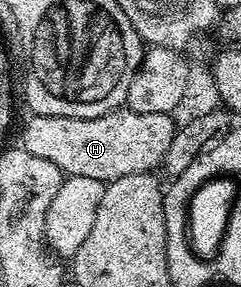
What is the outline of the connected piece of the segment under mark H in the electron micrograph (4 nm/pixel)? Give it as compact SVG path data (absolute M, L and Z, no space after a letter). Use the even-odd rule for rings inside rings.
M129 108L109 110L95 118L73 118L72 116L40 116L30 114L22 126L21 149L32 152L32 156L41 156L56 164L66 176L88 176L91 180L115 182L120 176L148 174L161 167L168 148L172 145L172 136L176 129L173 117L164 112L136 112Z

